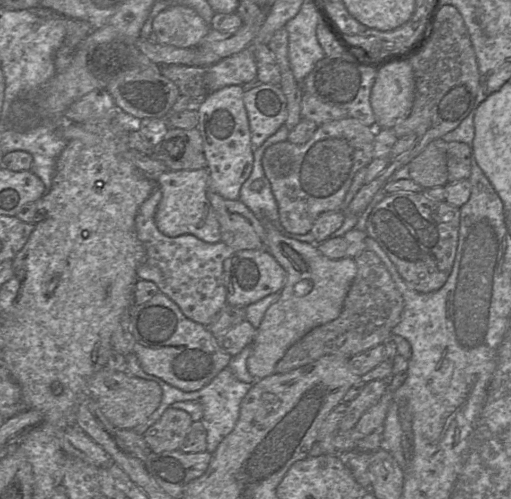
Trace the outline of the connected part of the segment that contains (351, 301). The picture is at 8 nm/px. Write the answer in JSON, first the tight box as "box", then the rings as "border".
{"box":[275,249,404,373],"border":[[[366,249],[353,259],[357,265],[357,274],[340,316],[314,328],[292,345],[276,364],[275,373],[290,372],[326,355],[351,358],[384,343],[392,336],[392,329],[400,322],[404,310],[400,291],[383,262],[373,251]]]}

